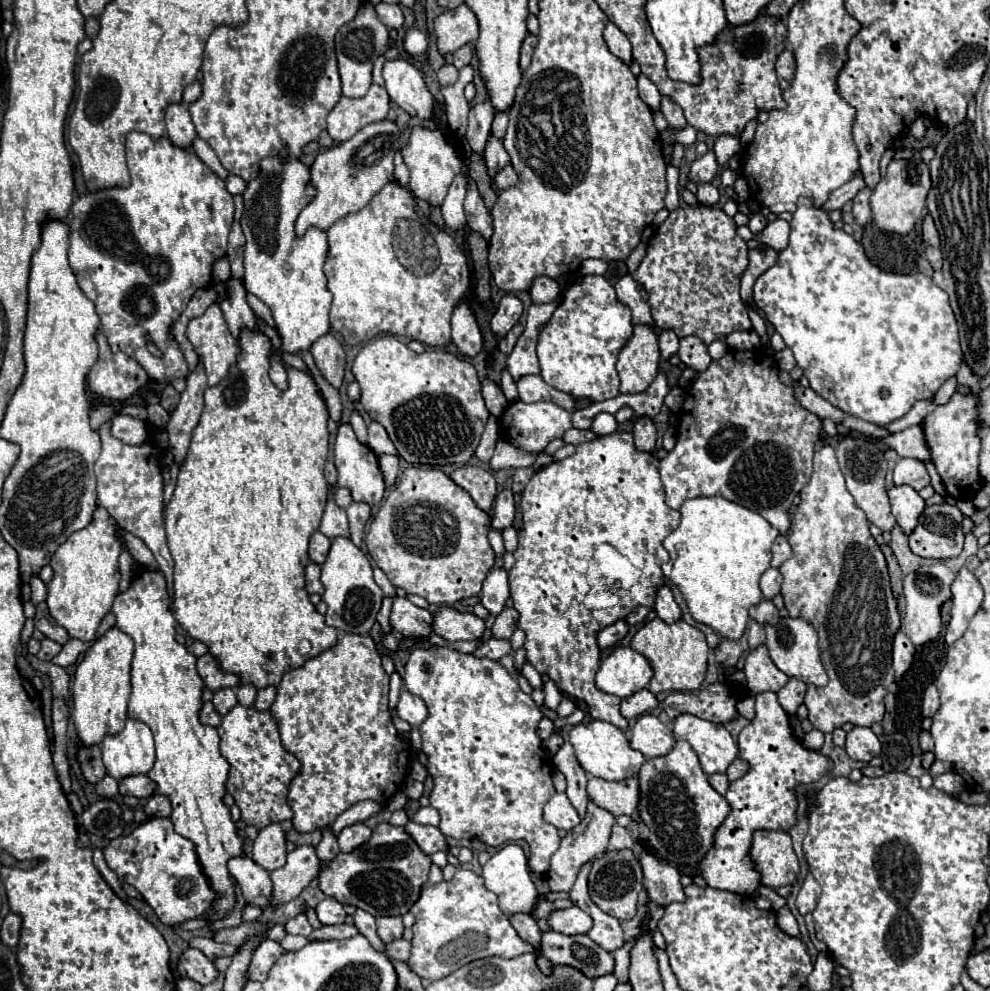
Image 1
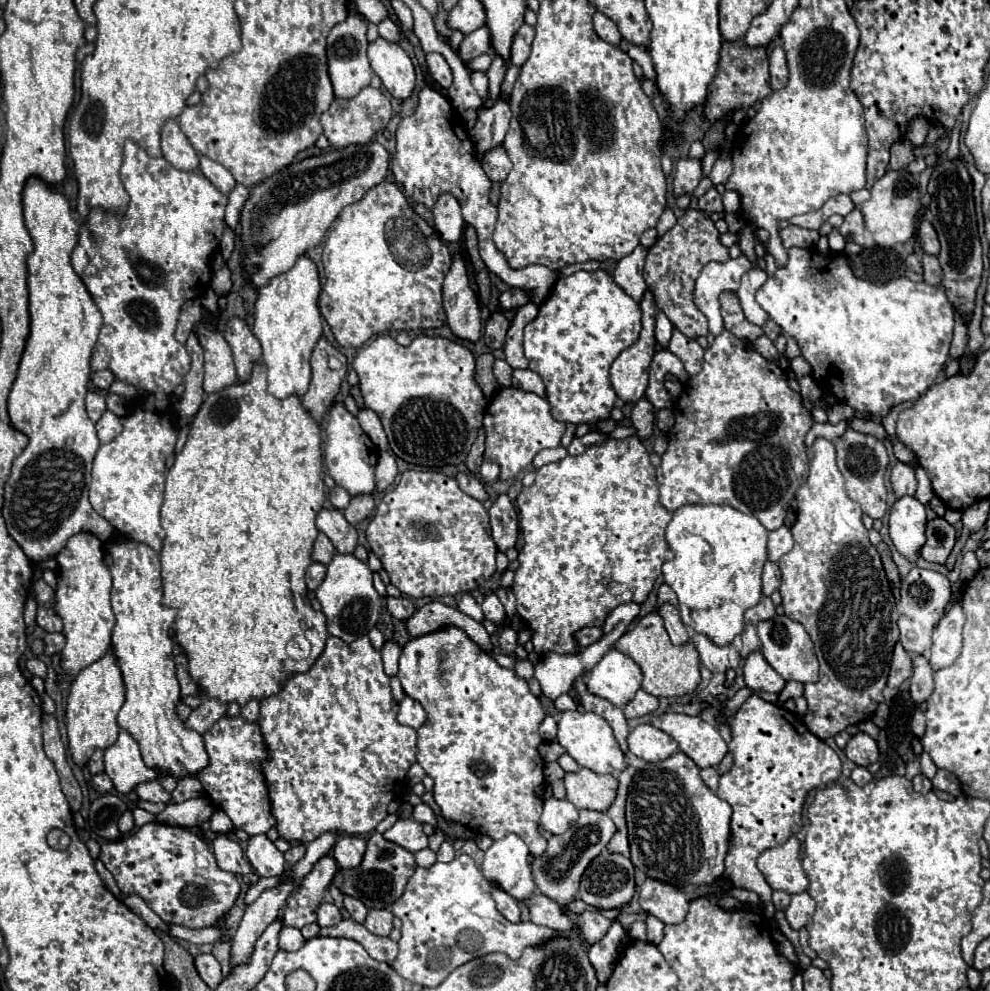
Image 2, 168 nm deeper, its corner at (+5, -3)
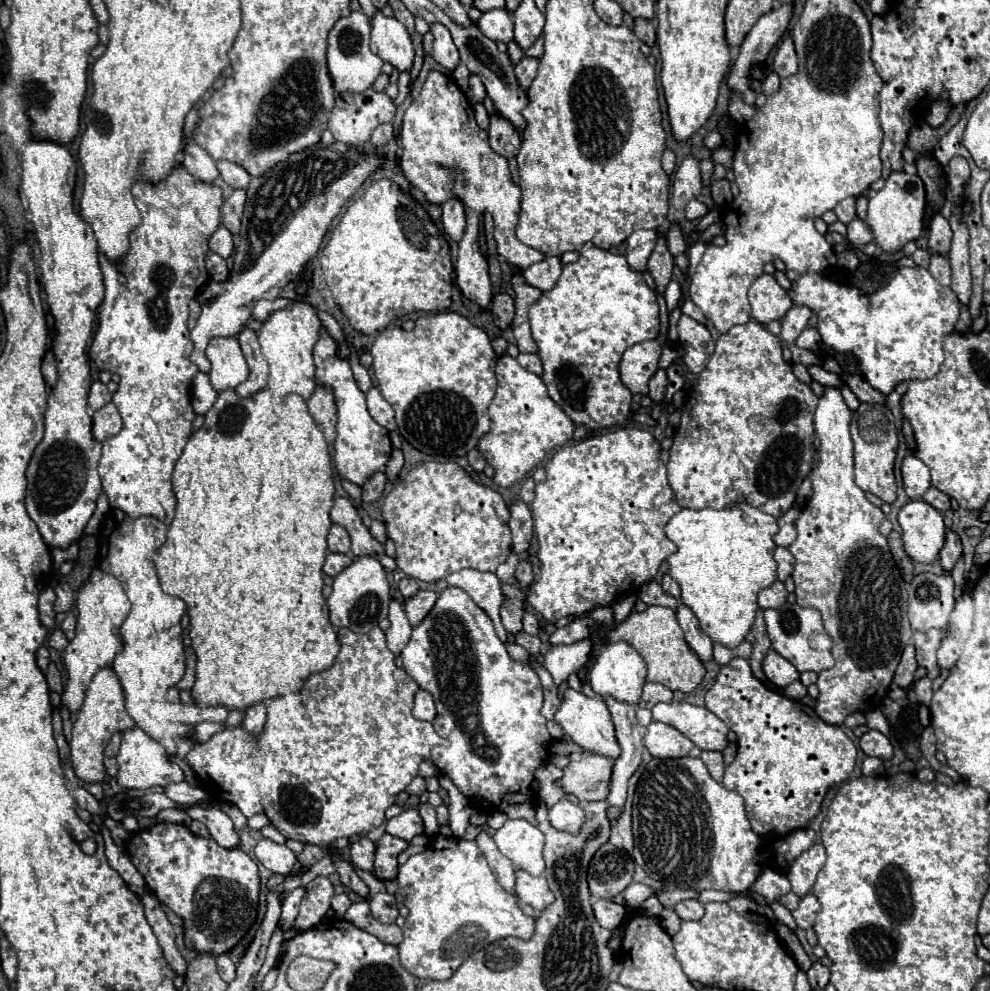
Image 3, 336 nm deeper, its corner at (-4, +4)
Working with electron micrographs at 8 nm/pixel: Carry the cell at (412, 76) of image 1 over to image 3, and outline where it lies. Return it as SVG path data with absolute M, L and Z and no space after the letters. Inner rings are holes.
M376 10L370 18L370 28L372 52L378 54L382 60L390 62L400 72L410 70L414 62L414 48L406 26L396 18L384 16L382 10Z

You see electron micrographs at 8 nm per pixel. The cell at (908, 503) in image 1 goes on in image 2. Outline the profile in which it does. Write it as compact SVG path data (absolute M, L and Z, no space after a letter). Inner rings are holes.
M901 497L889 511L889 535L897 551L915 561L925 543L925 507L915 497Z

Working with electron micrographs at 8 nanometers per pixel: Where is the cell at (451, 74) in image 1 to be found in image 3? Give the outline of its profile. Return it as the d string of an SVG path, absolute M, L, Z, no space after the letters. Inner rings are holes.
M430 24L430 32L434 36L434 50L432 50L432 58L442 64L444 68L448 70L454 70L460 62L460 56L458 56L458 50L452 42L452 36L450 36L450 30L442 24Z

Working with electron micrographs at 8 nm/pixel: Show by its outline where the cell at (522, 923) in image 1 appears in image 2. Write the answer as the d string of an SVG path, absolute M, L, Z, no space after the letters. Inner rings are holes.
M491 883L493 887L493 899L497 903L499 913L509 919L511 923L521 923L521 907L517 905L517 901L513 897L509 897L505 891L501 891L495 883Z

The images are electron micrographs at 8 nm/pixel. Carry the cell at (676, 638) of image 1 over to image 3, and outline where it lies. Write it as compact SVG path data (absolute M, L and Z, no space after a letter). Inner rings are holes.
M648 606L644 612L630 612L630 616L620 622L618 626L614 626L608 634L606 634L608 642L618 642L624 640L630 646L634 646L640 656L644 658L646 666L648 666L648 682L658 682L664 684L670 690L678 690L678 692L692 692L704 678L704 664L696 658L696 654L688 648L682 628L678 626L676 620L676 612L664 606Z

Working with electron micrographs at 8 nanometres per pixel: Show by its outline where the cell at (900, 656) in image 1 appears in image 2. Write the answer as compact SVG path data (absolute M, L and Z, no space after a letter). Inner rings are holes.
M901 643L895 645L893 649L893 659L891 659L891 671L889 671L889 687L901 687L905 679L911 677L913 671L913 661L909 657L909 653L901 647Z

